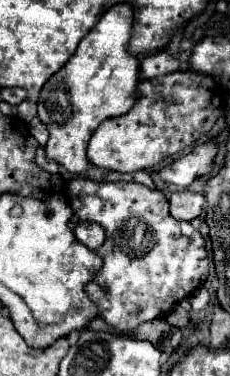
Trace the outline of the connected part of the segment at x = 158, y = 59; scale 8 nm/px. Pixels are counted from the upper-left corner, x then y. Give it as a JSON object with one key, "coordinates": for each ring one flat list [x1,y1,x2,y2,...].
{"coordinates":[[159,50,157,54,147,54,141,62,141,72,145,78,169,74,169,72,175,72,179,68,181,68,181,62,173,56,169,56,165,50]]}

